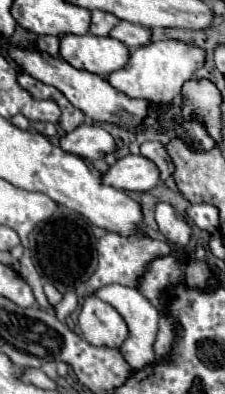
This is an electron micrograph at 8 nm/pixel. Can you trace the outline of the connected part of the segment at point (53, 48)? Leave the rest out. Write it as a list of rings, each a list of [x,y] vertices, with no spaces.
[[[41,37],[35,45],[31,45],[31,47],[35,47],[35,49],[39,49],[39,51],[47,51],[49,55],[53,55],[53,57],[57,57],[59,55],[59,37]]]

